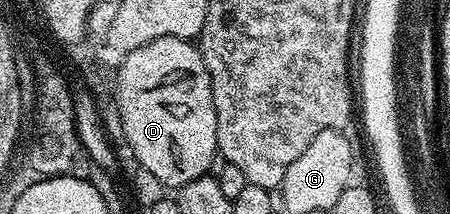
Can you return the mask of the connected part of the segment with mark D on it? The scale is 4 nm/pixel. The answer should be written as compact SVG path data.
M159 38L142 48L134 48L118 67L114 106L119 110L124 129L123 141L132 149L139 169L154 172L165 188L179 188L208 174L216 153L216 113L210 76L199 49L186 38Z

